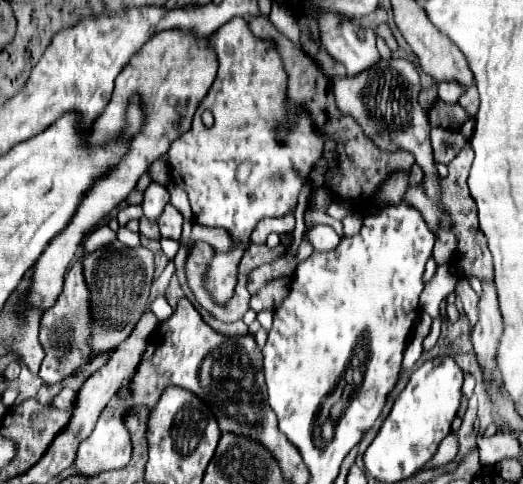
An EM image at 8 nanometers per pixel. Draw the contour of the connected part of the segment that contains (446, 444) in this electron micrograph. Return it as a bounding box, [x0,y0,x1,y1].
[427,433,457,467]

